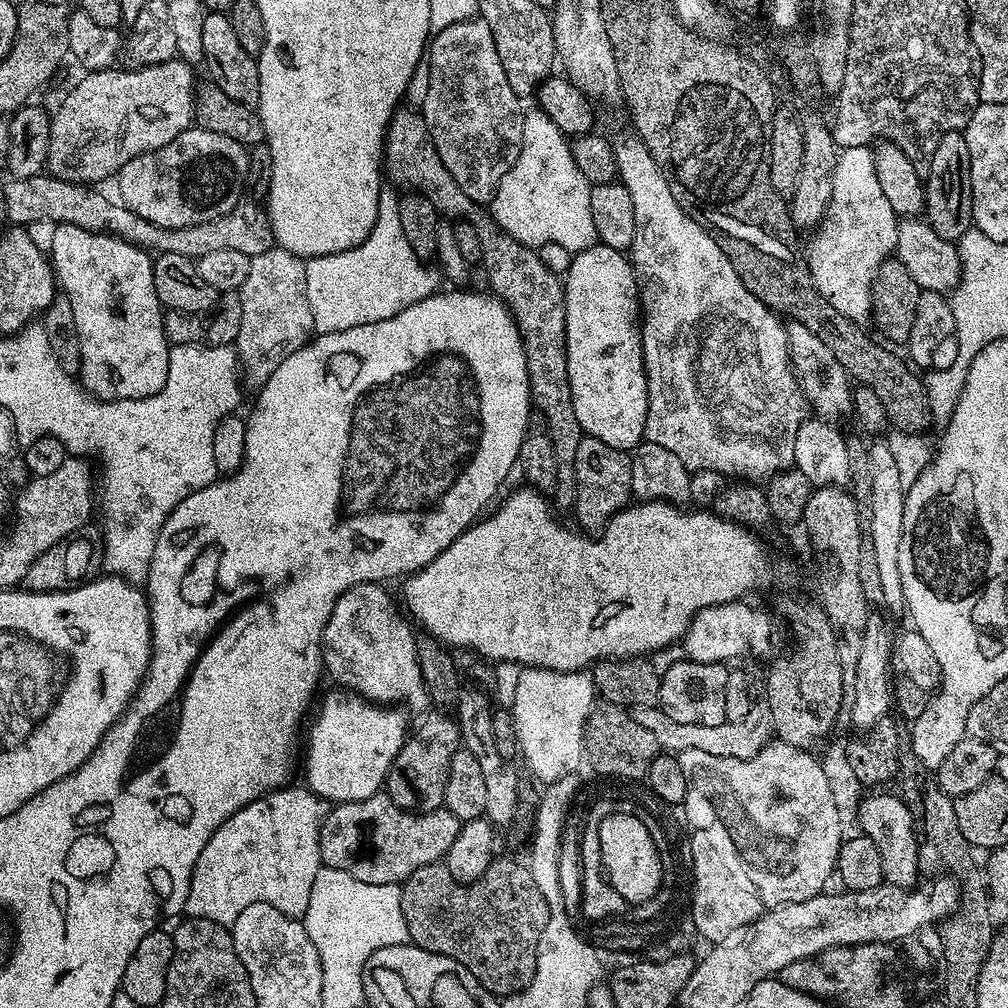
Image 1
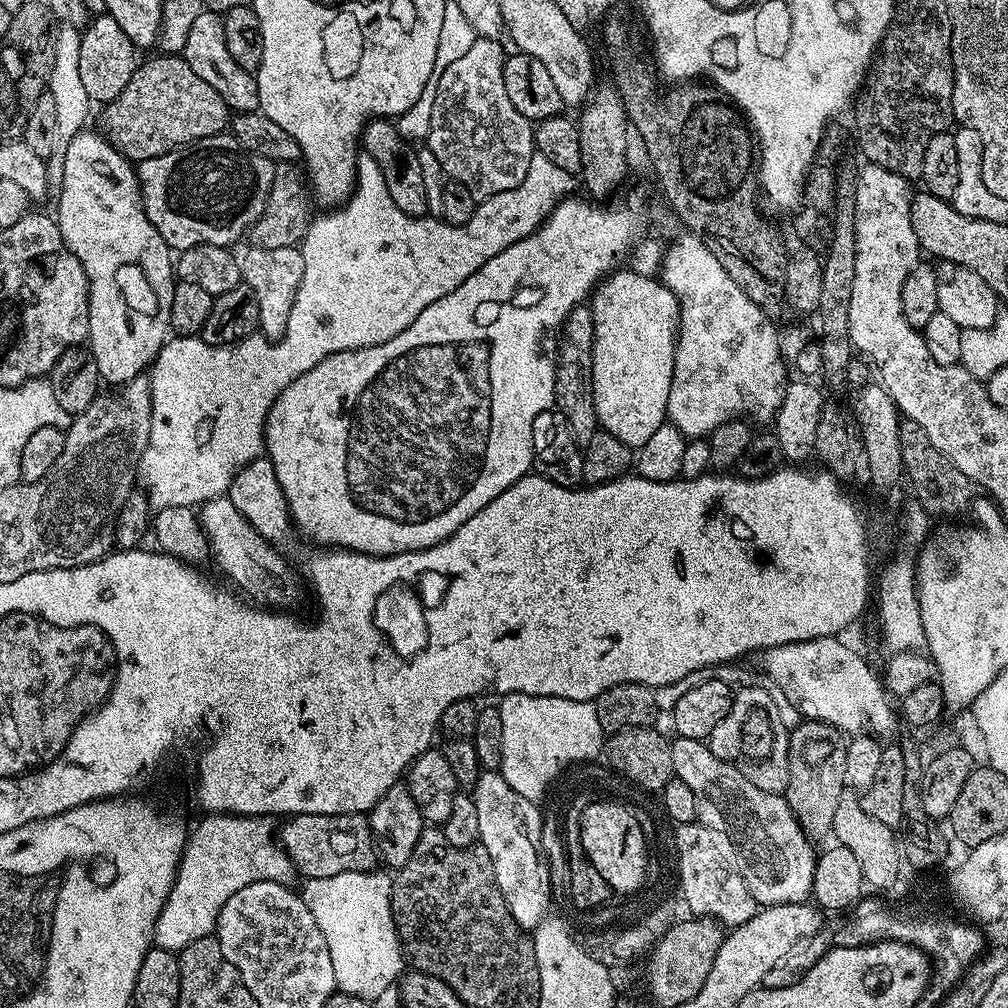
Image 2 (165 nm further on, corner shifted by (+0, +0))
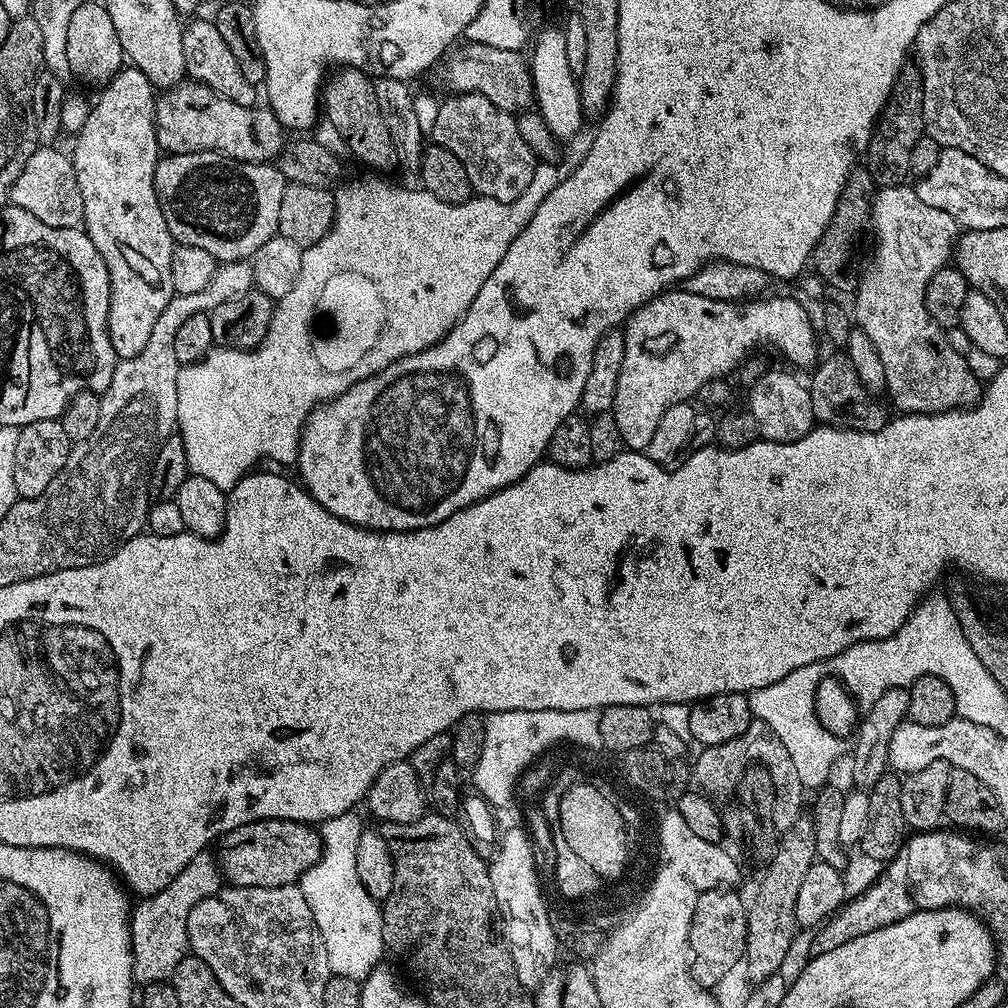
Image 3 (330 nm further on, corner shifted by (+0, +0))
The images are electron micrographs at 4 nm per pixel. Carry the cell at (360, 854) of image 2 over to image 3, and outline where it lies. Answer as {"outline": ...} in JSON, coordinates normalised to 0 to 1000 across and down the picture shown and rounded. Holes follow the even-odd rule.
{"outline":[[[257,813],[228,823],[218,830],[216,840],[212,852],[218,859],[219,870],[229,880],[271,881],[294,877],[308,859],[314,857],[319,834],[316,824],[309,817],[297,817],[294,813]]]}

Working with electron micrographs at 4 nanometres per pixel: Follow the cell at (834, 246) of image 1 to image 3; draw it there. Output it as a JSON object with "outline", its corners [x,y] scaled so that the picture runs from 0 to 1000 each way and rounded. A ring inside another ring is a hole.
{"outline":[[[897,183],[877,185],[870,189],[869,195],[869,226],[872,227],[873,246],[869,252],[868,261],[865,261],[864,269],[857,275],[857,283],[853,289],[853,300],[847,304],[847,317],[852,325],[863,334],[863,339],[867,339],[867,344],[871,347],[871,355],[875,355],[875,367],[879,367],[877,385],[879,389],[885,392],[886,398],[884,397],[884,400],[886,402],[889,400],[893,404],[892,408],[897,411],[906,409],[938,409],[941,405],[963,403],[972,395],[974,388],[973,378],[969,377],[968,372],[962,367],[958,354],[950,351],[950,347],[946,347],[946,343],[942,343],[939,328],[931,324],[919,308],[919,284],[923,284],[923,276],[927,276],[927,272],[931,272],[931,268],[938,265],[946,254],[946,247],[950,237],[948,217],[942,212],[938,212],[938,208],[927,208],[927,204],[919,204],[919,200],[915,200],[915,196],[911,196],[909,188],[905,185],[898,185]]]}

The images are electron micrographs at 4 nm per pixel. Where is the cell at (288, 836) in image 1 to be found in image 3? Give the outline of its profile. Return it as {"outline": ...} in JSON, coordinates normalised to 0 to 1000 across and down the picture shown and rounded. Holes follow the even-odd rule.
{"outline":[[[209,848],[193,849],[157,887],[142,890],[139,898],[129,905],[131,919],[131,971],[136,977],[158,976],[173,966],[177,954],[188,947],[187,912],[188,903],[204,891],[218,884],[220,870],[218,859]]]}

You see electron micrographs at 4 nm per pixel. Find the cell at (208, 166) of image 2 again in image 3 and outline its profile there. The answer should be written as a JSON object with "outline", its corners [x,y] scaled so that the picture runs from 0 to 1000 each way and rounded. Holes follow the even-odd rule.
{"outline":[[[173,151],[159,158],[153,169],[153,188],[172,239],[185,244],[197,244],[199,248],[212,252],[215,260],[245,259],[277,231],[276,212],[280,209],[283,182],[282,174],[273,162],[239,163],[216,151]]]}

